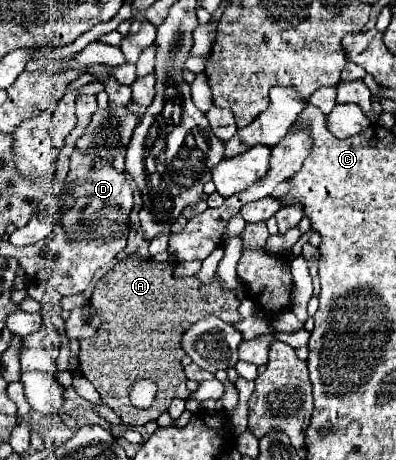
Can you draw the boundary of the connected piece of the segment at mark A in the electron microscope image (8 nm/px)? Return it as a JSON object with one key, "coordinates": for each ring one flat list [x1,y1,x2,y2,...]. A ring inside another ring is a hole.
{"coordinates":[[128,255,96,283,94,295,90,297,104,323,94,337,80,341,80,371,128,427,142,427,148,421,156,421,168,411,172,399,190,397,186,389,188,379,180,363,184,357,182,333,190,325,208,315,220,317,226,323,242,321,238,313,240,301,234,291,222,287,218,277,202,283,196,277,176,277,174,267,174,261,158,263,152,257],[138,379,152,379,158,385,158,395,150,409,122,407,130,405,128,385]]}

